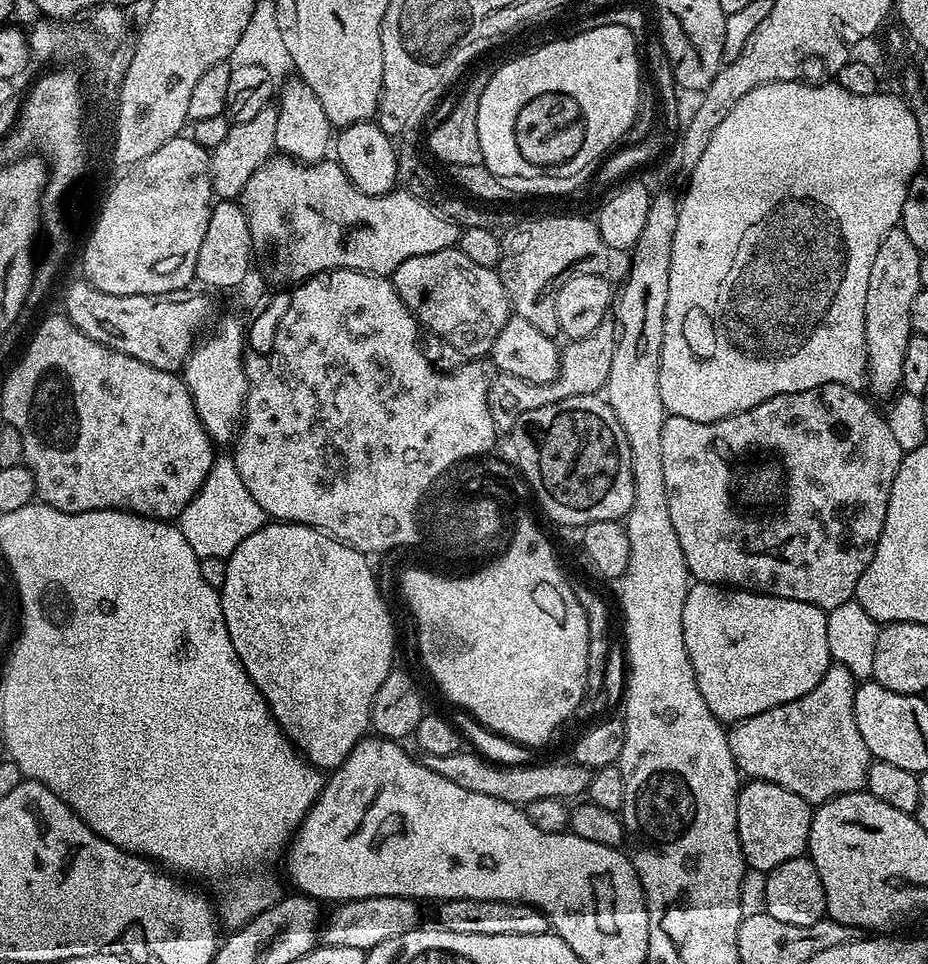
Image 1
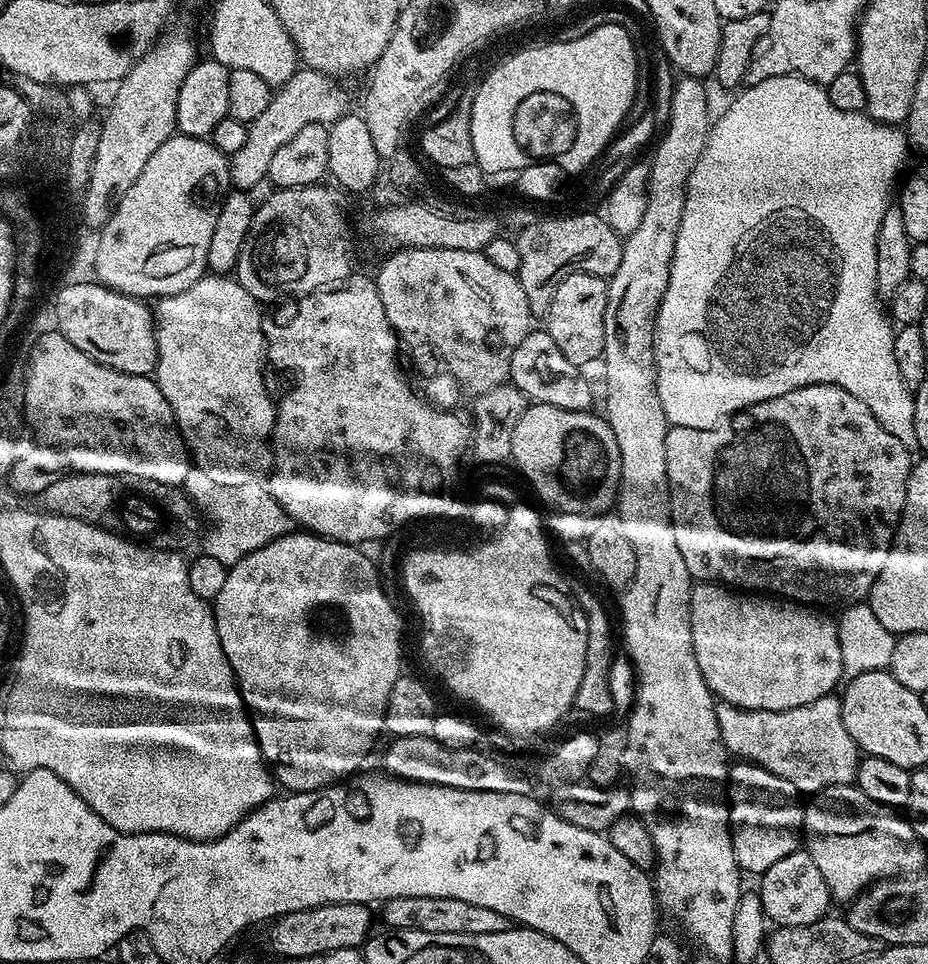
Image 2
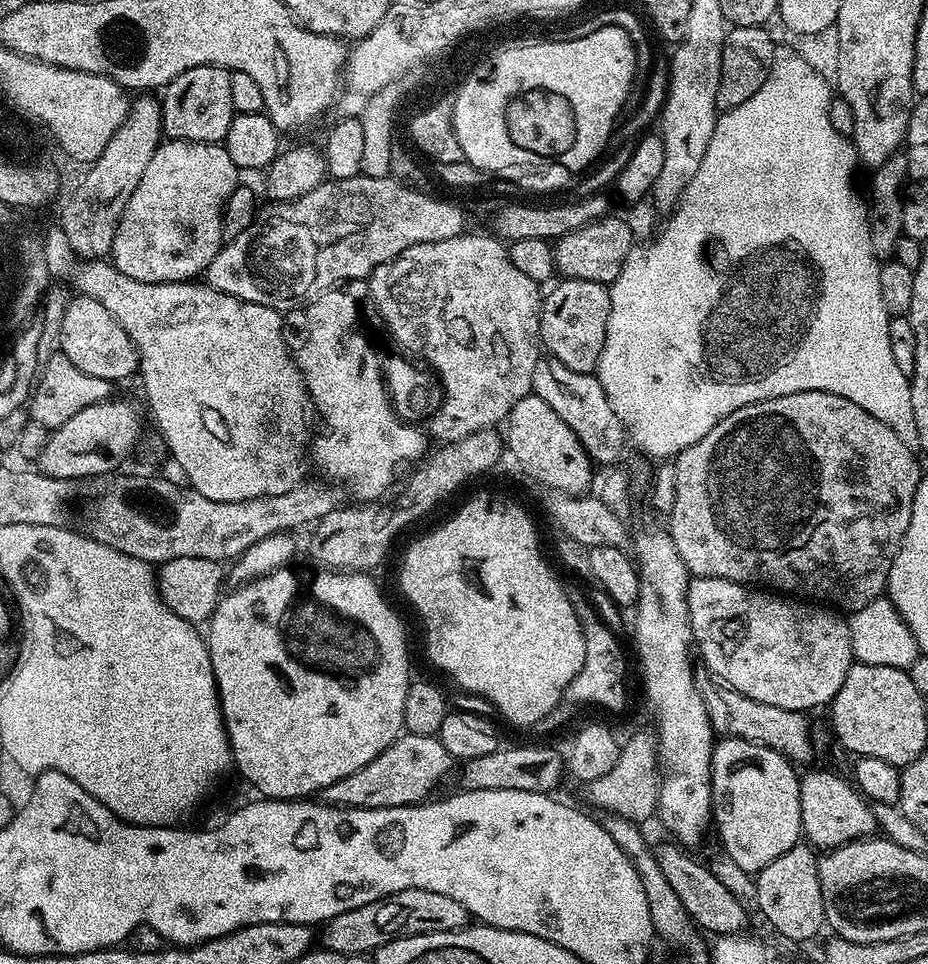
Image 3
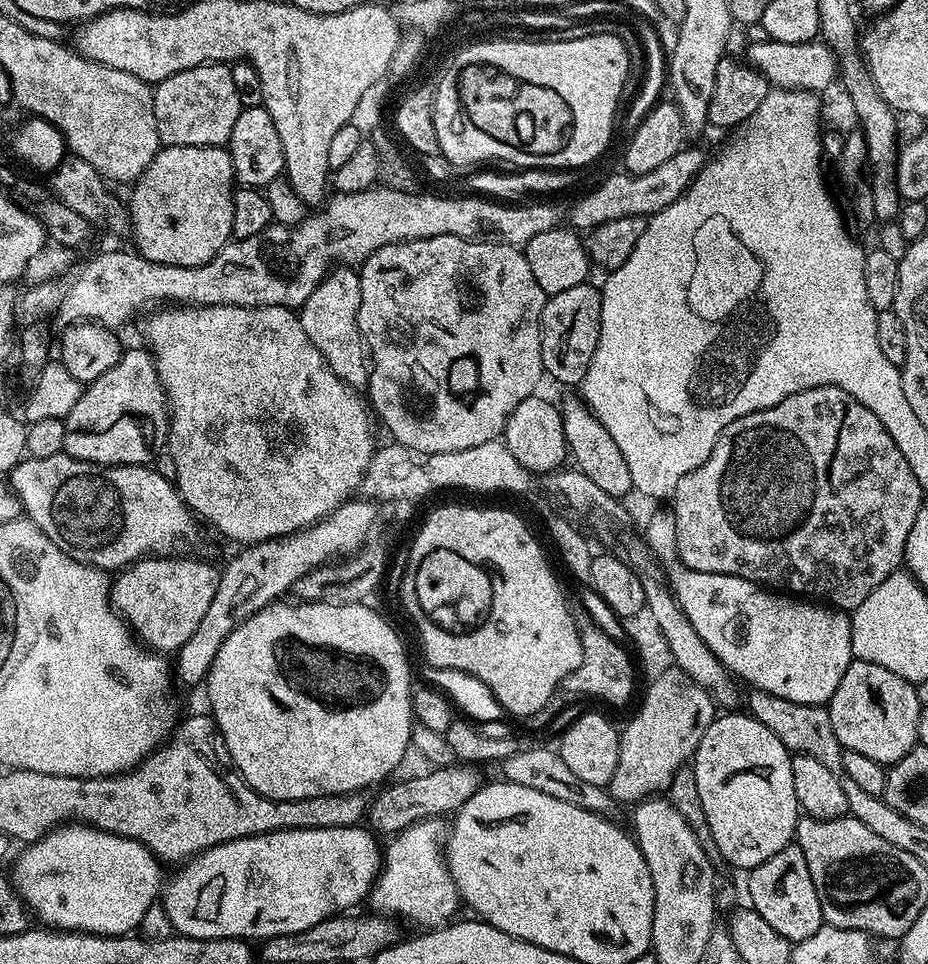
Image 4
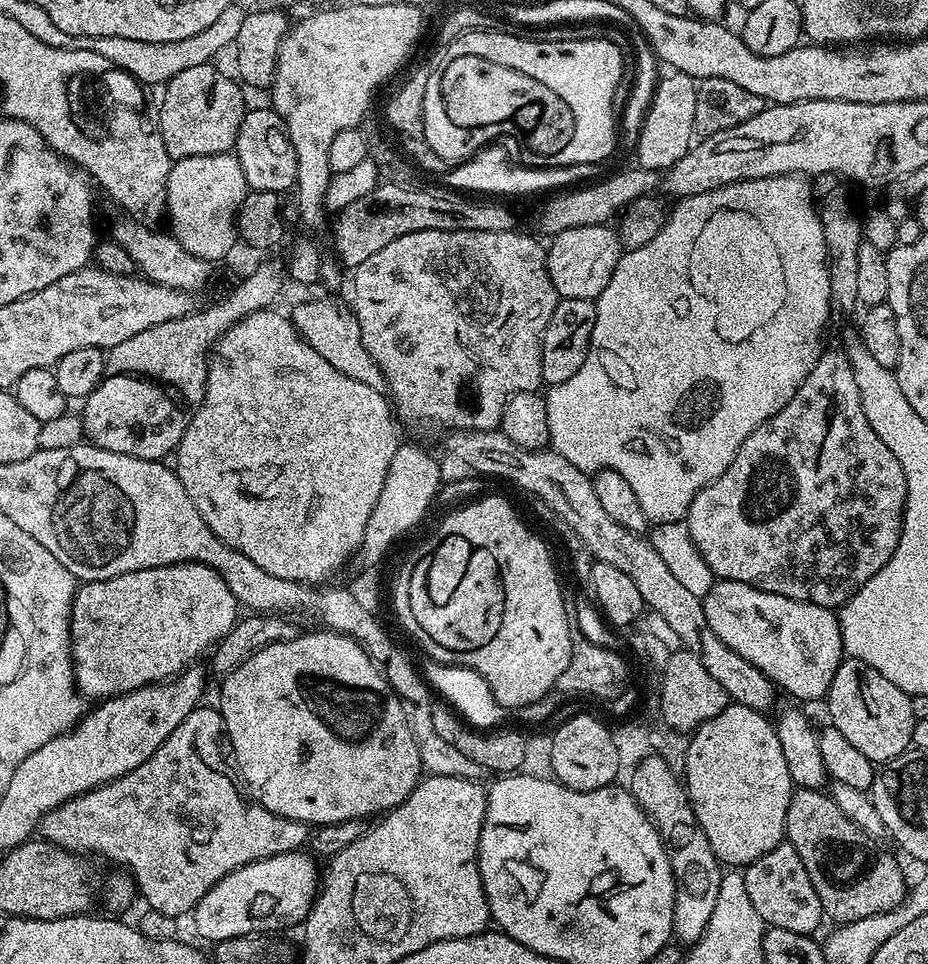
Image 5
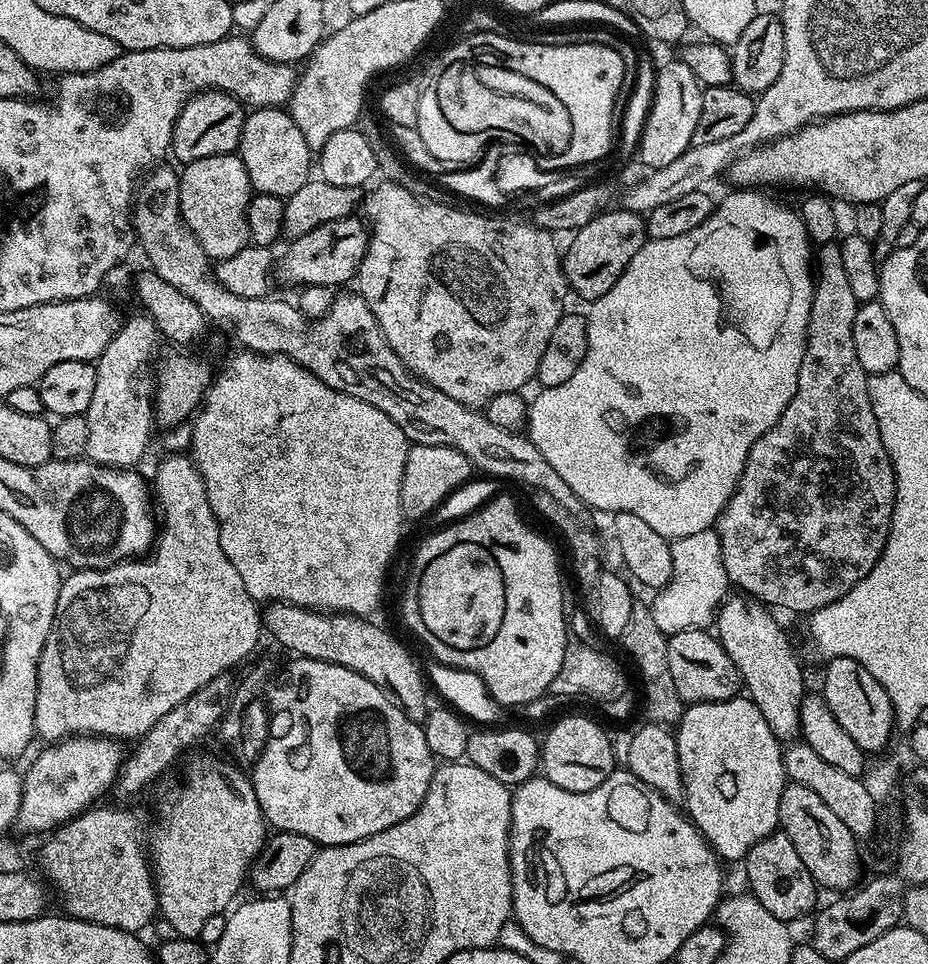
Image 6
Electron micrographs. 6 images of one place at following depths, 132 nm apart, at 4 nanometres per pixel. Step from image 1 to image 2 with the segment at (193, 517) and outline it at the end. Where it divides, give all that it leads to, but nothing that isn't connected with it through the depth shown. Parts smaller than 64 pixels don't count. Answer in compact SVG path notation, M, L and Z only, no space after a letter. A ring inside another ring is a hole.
M195 464L191 465L184 479L182 490L187 493L203 519L210 524L205 529L203 553L222 562L223 565L232 567L246 554L261 549L277 538L287 536L295 529L295 521L269 494L267 487L258 480L242 483L237 486L225 486L215 481L206 474L204 468Z

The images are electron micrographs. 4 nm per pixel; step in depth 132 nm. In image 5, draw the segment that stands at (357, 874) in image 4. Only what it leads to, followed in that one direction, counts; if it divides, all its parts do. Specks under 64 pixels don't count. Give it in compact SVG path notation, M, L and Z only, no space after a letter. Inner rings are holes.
M307 851L287 852L270 858L255 860L252 864L242 866L226 878L222 878L196 903L194 917L196 916L196 932L207 942L225 940L235 936L245 936L251 932L257 934L280 934L283 928L292 928L303 925L312 904L316 901L318 891L317 861Z

